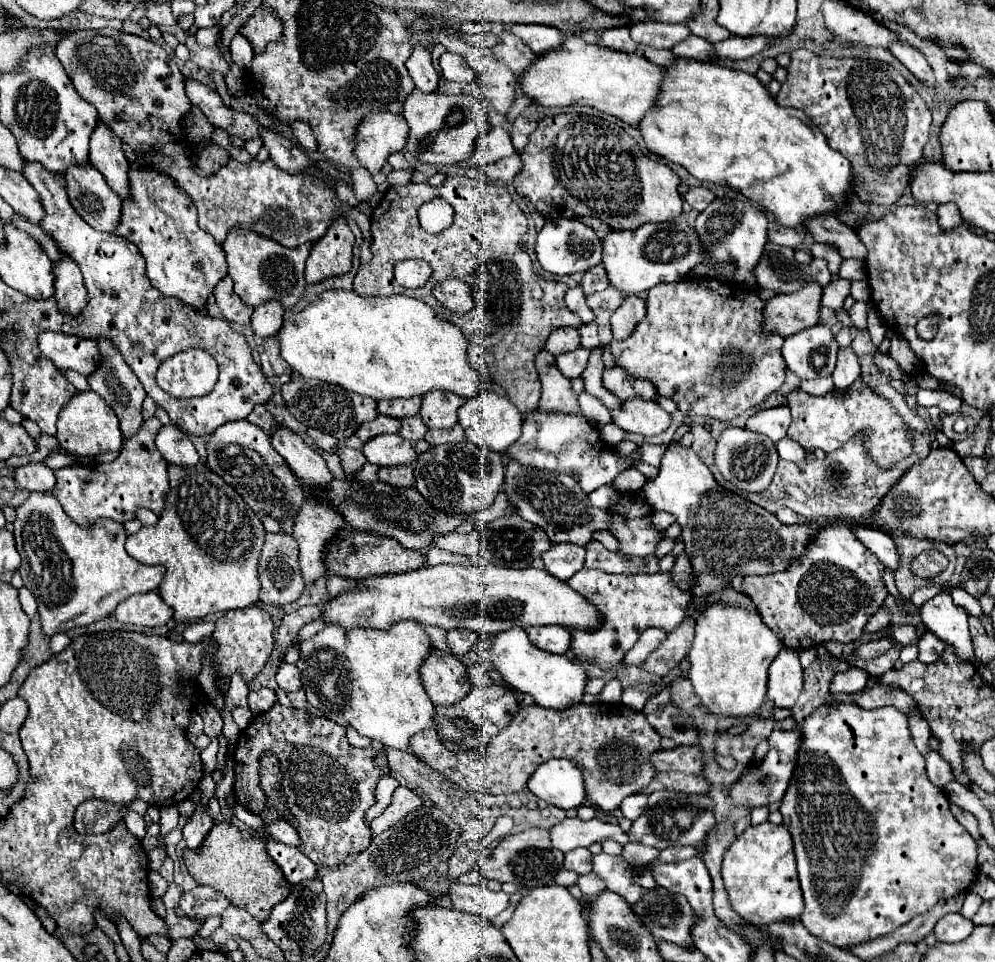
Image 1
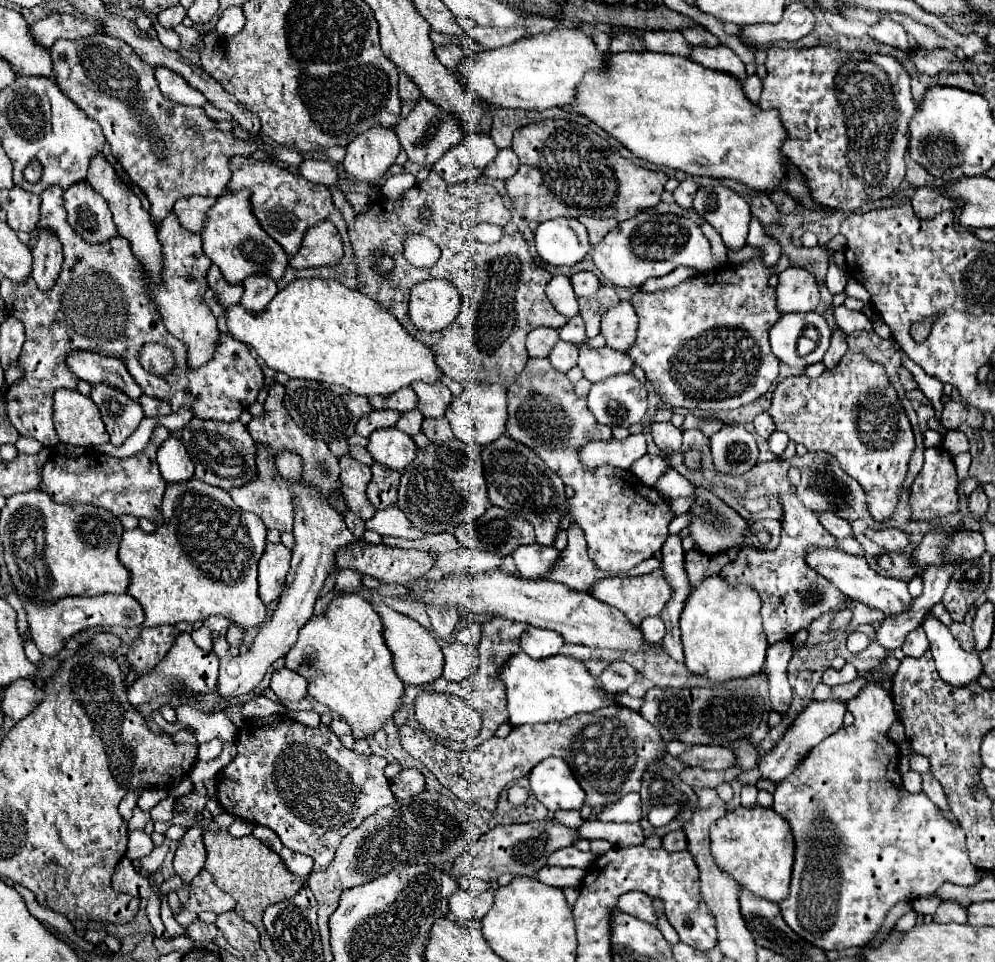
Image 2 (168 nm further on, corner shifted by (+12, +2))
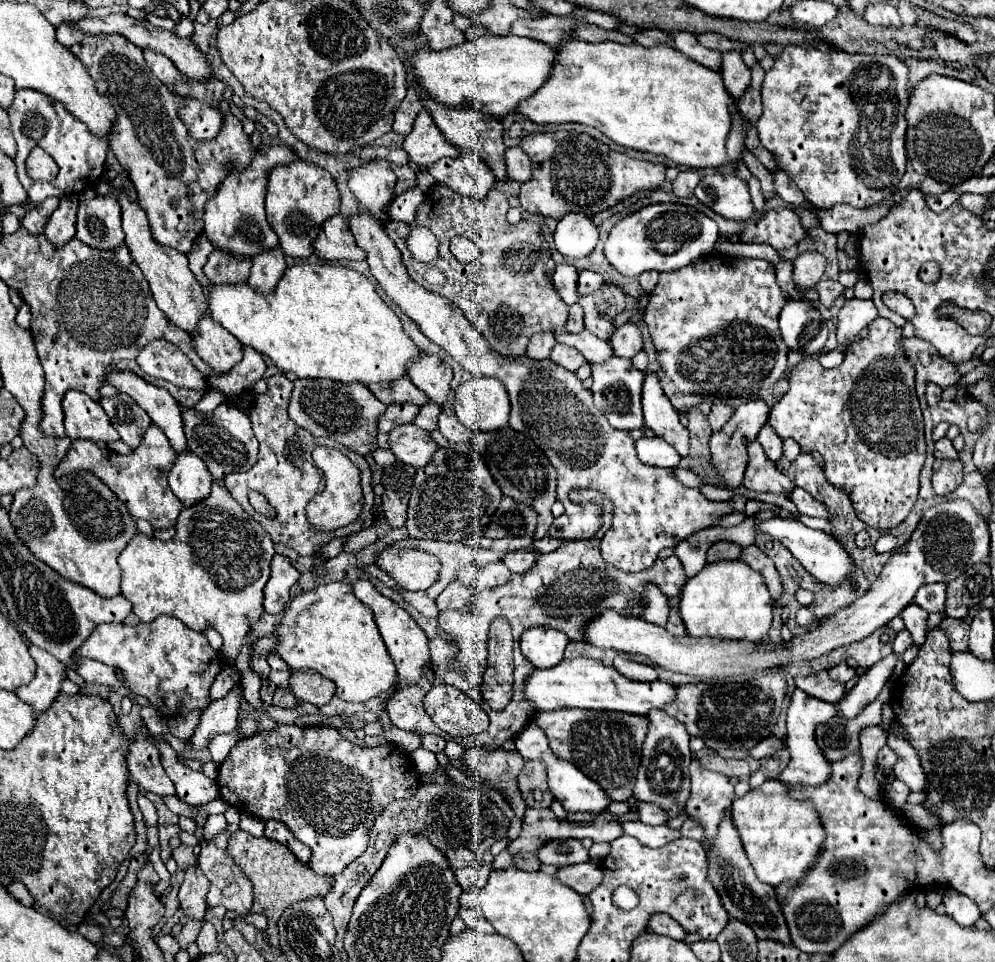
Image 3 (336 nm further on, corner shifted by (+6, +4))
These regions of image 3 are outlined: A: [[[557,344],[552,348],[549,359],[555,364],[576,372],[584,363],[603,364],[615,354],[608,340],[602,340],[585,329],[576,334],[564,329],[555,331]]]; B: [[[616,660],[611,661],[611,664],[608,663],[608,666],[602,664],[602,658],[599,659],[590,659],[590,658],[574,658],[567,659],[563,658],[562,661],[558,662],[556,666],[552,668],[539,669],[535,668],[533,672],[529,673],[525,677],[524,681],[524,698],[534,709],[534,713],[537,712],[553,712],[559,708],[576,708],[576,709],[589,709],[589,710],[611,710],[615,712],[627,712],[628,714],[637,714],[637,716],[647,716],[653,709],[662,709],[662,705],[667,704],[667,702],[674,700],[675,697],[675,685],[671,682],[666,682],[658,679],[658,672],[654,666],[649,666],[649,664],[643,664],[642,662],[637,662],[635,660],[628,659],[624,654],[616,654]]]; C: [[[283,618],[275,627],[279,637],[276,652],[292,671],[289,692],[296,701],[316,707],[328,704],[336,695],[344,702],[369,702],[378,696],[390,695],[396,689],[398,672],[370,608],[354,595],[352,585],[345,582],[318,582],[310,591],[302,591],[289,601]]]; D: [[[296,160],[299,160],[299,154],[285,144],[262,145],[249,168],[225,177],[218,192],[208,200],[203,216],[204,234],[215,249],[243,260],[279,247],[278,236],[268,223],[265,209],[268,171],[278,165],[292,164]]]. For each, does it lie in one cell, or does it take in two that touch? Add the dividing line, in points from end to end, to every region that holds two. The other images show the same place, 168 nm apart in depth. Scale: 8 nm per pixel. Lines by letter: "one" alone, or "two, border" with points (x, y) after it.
A: two, border (557, 343), (561, 342), (575, 347), (587, 361)
B: two, border (611, 663), (629, 679), (636, 679), (638, 681), (657, 679)
C: two, border (293, 671), (295, 669), (317, 671), (334, 684), (335, 694)
D: one

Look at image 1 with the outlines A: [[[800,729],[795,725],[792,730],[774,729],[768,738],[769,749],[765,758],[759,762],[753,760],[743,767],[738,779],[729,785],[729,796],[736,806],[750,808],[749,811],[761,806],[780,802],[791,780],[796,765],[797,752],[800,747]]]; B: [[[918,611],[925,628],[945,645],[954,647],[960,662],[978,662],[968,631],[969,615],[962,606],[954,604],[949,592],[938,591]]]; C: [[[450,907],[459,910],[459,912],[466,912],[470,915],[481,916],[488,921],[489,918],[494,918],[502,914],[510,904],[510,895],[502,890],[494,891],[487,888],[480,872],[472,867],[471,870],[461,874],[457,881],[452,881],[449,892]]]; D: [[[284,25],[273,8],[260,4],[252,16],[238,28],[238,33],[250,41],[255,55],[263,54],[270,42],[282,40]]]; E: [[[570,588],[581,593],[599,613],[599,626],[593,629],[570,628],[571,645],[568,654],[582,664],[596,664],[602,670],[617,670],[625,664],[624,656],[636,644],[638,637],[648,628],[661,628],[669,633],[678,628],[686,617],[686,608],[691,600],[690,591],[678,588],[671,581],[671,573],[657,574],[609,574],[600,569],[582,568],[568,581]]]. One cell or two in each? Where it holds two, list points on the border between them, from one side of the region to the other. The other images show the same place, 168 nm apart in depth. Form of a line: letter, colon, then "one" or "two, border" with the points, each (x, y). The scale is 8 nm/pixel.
A: one
B: one
C: two, border (457, 881), (467, 884), (483, 882)
D: one
E: one

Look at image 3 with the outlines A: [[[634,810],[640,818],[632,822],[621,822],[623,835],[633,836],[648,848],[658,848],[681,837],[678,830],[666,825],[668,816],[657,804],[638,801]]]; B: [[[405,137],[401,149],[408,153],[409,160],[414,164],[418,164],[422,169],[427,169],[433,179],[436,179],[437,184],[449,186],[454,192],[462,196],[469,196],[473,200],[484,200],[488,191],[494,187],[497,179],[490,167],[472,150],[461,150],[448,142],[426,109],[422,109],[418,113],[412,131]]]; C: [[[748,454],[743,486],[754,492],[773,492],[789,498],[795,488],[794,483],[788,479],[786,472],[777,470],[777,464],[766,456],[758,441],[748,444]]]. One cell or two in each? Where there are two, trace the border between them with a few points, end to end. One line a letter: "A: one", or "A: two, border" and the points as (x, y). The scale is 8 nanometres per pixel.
A: two, border (639, 820), (652, 825), (665, 824)
B: two, border (462, 150), (456, 157), (440, 157), (426, 168)
C: one

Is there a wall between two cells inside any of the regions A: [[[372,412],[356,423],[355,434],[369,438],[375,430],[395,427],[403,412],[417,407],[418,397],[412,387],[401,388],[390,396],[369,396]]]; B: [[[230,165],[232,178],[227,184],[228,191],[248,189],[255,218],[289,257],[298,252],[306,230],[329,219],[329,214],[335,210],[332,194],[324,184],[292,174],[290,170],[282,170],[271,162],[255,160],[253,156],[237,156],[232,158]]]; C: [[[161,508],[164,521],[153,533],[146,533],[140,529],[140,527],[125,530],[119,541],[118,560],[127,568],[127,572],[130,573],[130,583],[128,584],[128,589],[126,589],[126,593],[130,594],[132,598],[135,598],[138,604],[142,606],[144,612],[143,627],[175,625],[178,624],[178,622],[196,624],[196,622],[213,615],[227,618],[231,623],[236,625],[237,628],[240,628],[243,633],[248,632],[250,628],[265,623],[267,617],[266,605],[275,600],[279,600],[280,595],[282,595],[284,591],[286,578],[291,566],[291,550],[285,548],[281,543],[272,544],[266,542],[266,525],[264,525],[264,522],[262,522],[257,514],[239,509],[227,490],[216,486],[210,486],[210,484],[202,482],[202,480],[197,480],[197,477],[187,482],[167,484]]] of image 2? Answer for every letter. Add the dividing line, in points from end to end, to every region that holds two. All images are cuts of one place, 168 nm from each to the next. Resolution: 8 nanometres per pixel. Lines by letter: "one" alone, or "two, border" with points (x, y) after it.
A: two, border (372, 409), (389, 409), (401, 413)
B: one
C: two, border (266, 542), (257, 564), (258, 597), (265, 605)

